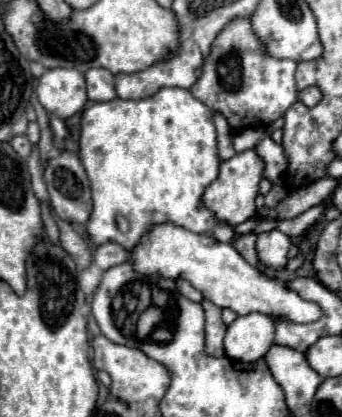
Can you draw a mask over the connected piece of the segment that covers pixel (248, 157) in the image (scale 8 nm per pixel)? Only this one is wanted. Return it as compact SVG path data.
M254 149L236 153L232 159L222 161L216 181L210 183L210 187L202 195L202 203L206 203L206 207L210 207L210 211L214 211L214 217L218 221L228 223L232 227L248 221L256 213L254 199L258 195L258 183L262 179L262 171L264 171L264 163L258 159Z

